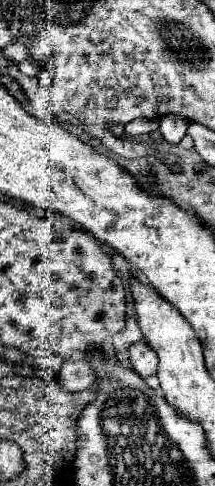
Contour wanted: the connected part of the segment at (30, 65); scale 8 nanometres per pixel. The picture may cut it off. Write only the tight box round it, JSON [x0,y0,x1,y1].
[17,58,43,76]

